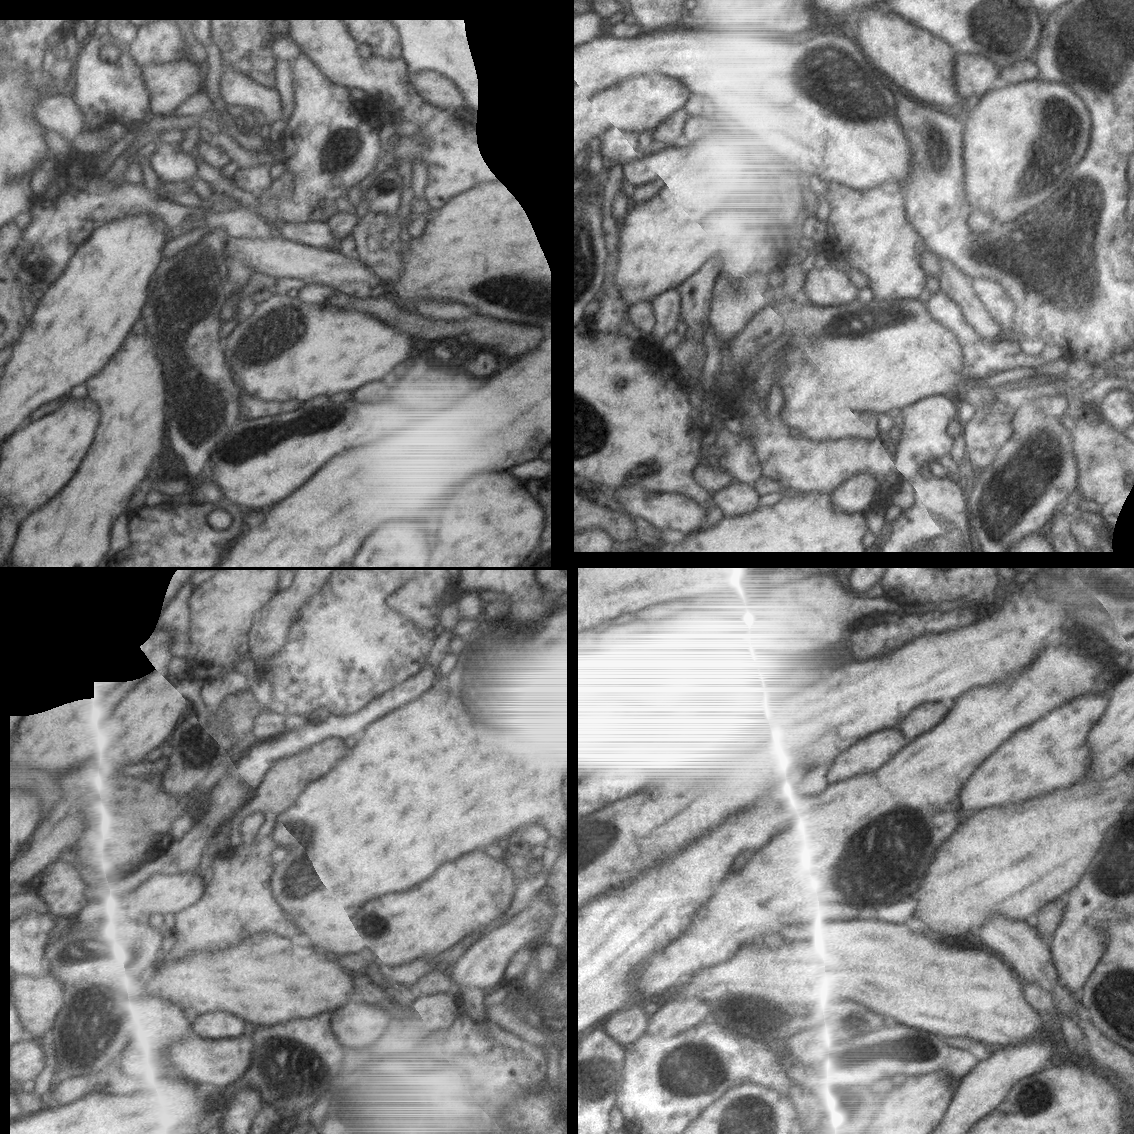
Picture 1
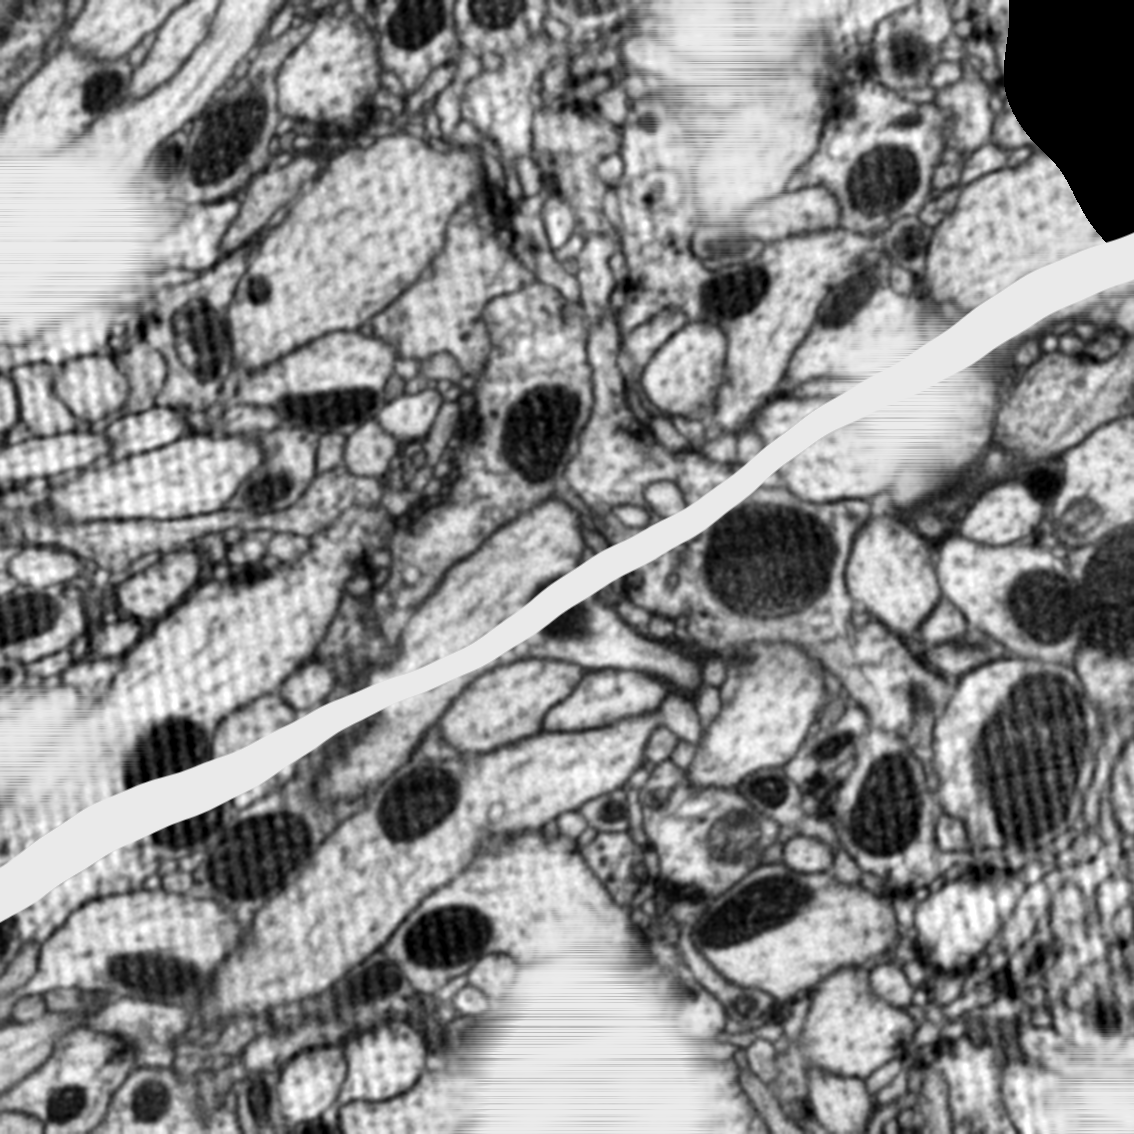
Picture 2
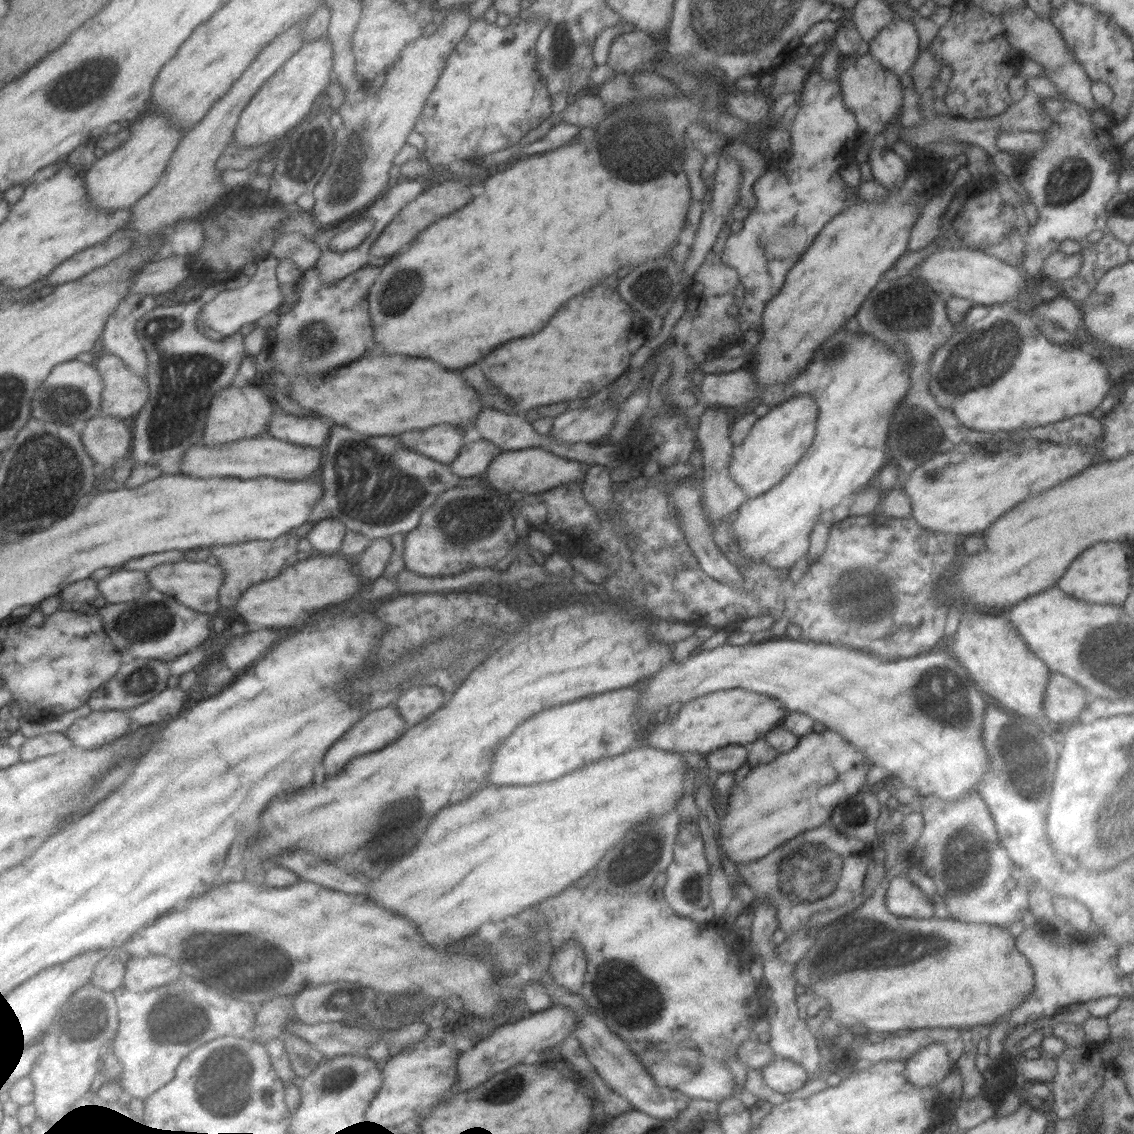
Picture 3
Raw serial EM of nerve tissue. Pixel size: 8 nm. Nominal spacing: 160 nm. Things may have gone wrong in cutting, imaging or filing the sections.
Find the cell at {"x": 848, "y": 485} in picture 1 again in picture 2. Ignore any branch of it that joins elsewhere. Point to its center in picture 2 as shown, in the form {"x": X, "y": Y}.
{"x": 886, "y": 981}

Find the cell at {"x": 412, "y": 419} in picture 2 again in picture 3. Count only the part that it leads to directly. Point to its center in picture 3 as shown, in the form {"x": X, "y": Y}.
{"x": 590, "y": 425}

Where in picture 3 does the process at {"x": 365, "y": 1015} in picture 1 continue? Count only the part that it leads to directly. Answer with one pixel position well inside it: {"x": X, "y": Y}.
{"x": 442, "y": 443}

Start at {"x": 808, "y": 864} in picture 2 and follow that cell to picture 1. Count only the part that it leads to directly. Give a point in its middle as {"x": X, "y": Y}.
{"x": 825, "y": 286}

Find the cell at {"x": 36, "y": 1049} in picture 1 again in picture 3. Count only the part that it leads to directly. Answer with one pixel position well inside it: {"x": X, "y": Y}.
{"x": 106, "y": 439}

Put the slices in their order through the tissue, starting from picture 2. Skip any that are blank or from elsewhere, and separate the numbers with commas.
2, 3, 1

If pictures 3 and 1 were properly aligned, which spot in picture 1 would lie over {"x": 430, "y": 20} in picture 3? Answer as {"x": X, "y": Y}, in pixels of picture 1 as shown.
{"x": 287, "y": 582}

